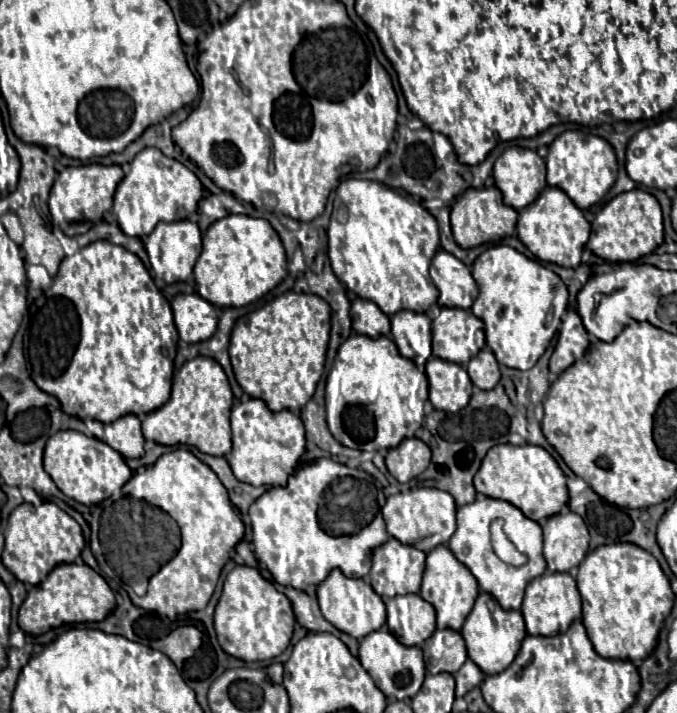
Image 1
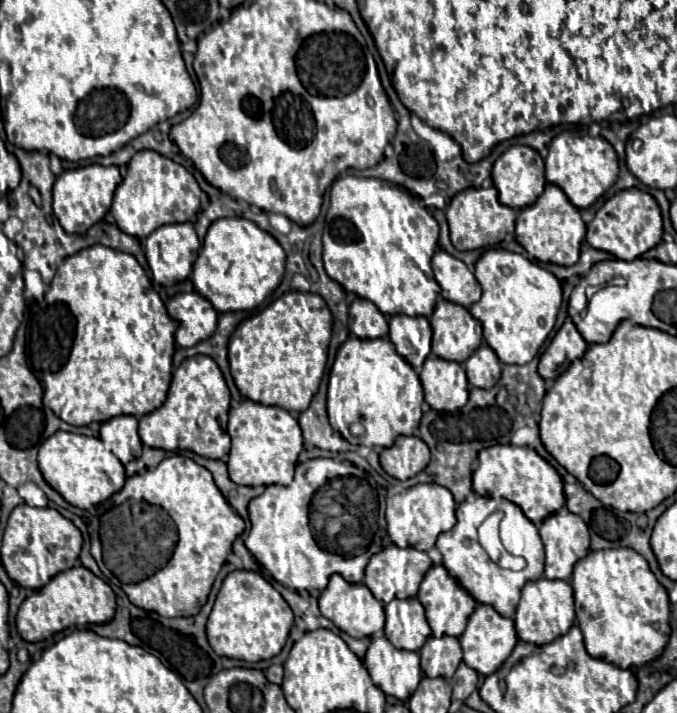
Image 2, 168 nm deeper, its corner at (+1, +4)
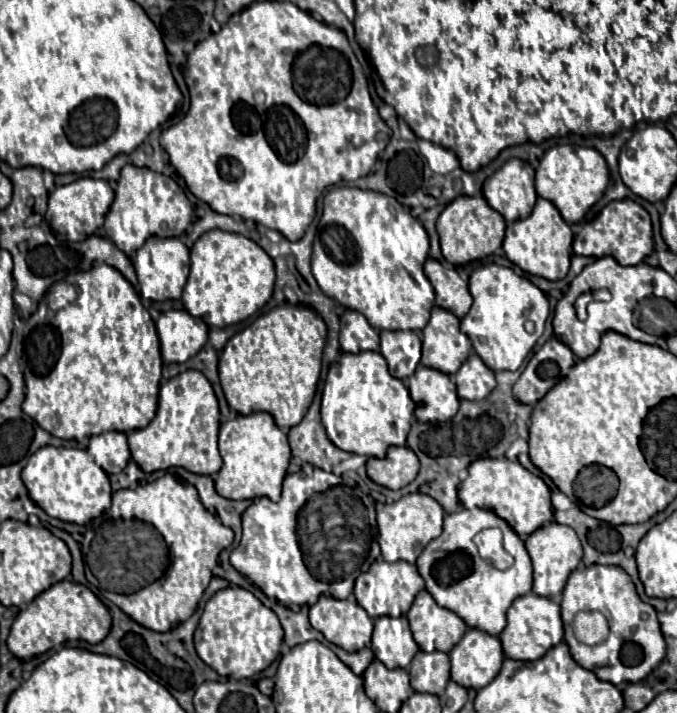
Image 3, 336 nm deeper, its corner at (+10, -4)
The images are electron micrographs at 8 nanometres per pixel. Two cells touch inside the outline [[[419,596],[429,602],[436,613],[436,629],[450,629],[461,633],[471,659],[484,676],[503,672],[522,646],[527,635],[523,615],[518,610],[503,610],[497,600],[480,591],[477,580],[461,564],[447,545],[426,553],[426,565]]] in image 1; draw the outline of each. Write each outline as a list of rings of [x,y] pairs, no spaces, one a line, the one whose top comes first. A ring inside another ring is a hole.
[[[441,545],[426,553],[426,565],[419,596],[429,602],[436,613],[436,629],[450,629],[460,632],[467,615],[480,594],[479,585],[473,574],[461,564],[447,545]]]
[[[480,591],[460,633],[466,644],[468,659],[471,659],[480,668],[484,676],[499,674],[509,667],[513,659],[517,657],[523,639],[528,636],[521,612],[503,610],[493,596],[483,591]]]

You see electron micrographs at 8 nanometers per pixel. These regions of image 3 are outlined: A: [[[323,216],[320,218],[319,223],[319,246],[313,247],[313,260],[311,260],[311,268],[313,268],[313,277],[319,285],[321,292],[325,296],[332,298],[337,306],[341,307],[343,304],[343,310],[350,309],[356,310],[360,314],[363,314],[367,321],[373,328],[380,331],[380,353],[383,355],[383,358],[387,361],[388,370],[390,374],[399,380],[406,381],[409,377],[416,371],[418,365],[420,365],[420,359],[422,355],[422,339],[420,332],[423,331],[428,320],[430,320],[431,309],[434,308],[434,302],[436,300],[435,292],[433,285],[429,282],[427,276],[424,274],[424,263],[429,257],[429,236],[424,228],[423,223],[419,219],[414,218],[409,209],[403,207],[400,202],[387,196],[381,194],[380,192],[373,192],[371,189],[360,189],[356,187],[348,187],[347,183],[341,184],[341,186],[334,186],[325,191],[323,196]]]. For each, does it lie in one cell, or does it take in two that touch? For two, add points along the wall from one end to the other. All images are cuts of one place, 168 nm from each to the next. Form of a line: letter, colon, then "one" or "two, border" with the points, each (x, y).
A: two, border (380, 331), (382, 329), (403, 329), (419, 332)

